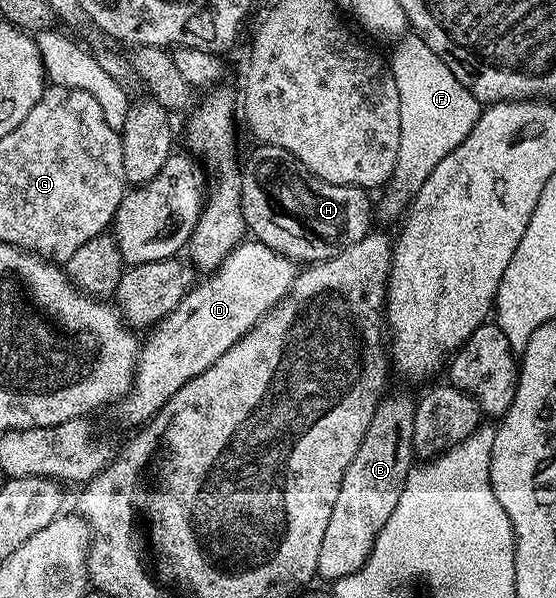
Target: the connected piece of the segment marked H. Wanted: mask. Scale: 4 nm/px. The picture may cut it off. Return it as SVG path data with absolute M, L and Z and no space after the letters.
M280 147L256 148L241 163L241 209L247 231L258 242L296 264L310 265L337 257L372 230L373 199L364 188L321 181Z

